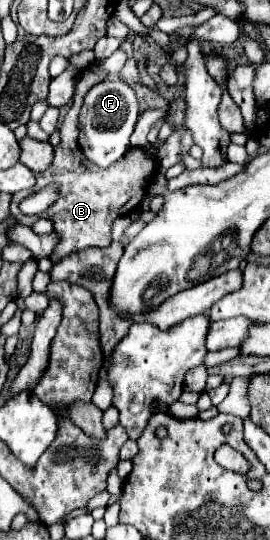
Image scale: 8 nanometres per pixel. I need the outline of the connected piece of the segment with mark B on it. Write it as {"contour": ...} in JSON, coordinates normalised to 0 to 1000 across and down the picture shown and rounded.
{"contour":[[[322,126],[300,133],[293,156],[285,156],[285,167],[270,178],[270,193],[219,241],[226,267],[204,274],[196,304],[167,319],[137,322],[137,341],[130,341],[137,352],[159,344],[181,344],[181,341],[219,341],[219,367],[181,381],[181,393],[167,396],[181,407],[196,407],[204,430],[226,433],[226,448],[211,452],[204,467],[189,470],[189,485],[219,485],[233,474],[248,474],[278,463],[307,463],[330,456],[381,459],[381,456],[411,452],[411,419],[419,419],[426,404],[470,400],[493,389],[507,389],[515,374],[544,359],[552,333],[581,315],[574,296],[544,296],[530,289],[522,274],[470,278],[470,285],[404,311],[367,311],[367,307],[322,300],[322,293],[307,289],[307,281],[285,267],[293,204],[307,196],[307,181],[330,170],[330,163],[352,159],[359,152],[374,152],[381,144],[389,144],[389,137],[367,137],[344,126]]]}

